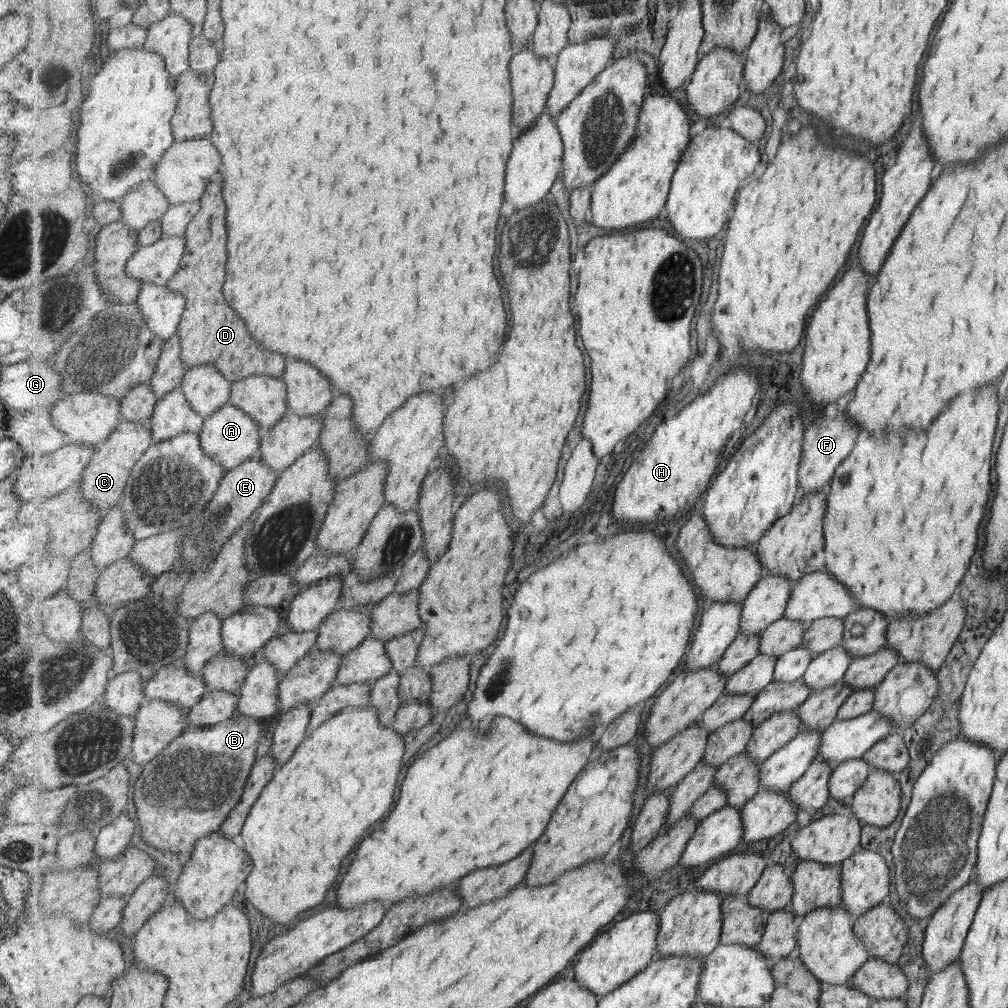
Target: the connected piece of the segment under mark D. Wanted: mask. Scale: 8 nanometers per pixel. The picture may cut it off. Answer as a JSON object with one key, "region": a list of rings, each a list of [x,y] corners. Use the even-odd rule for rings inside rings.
{"region":[[[213,178],[200,203],[201,210],[188,224],[185,236],[188,238],[186,255],[180,269],[168,282],[168,287],[186,296],[186,311],[178,333],[182,338],[182,358],[187,370],[195,365],[213,364],[227,380],[237,382],[249,376],[271,376],[283,378],[286,365],[283,354],[261,348],[261,341],[250,336],[245,320],[235,314],[223,294],[227,280],[229,260],[227,204],[224,198],[223,178]],[[195,244],[195,246],[193,246]],[[195,248],[195,252],[193,252]],[[193,258],[197,262],[193,264]]]}

